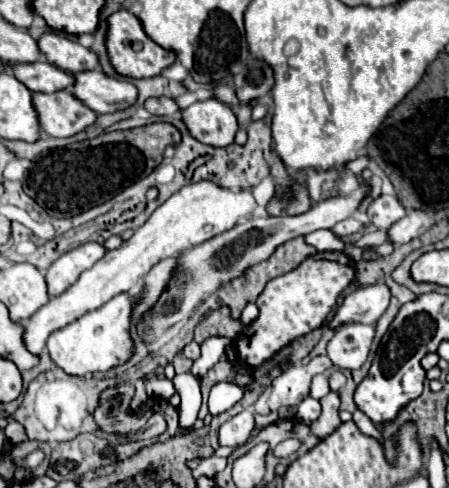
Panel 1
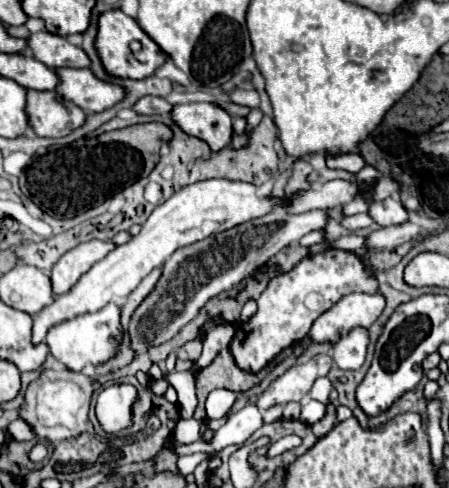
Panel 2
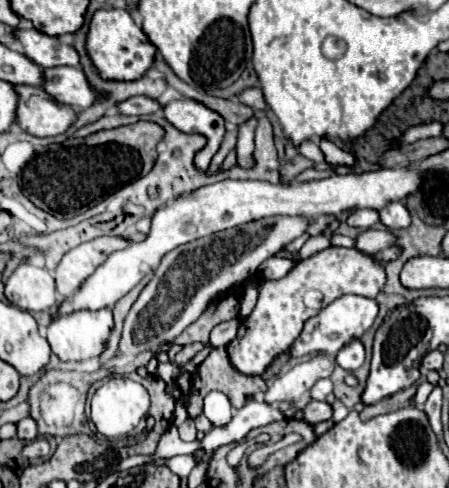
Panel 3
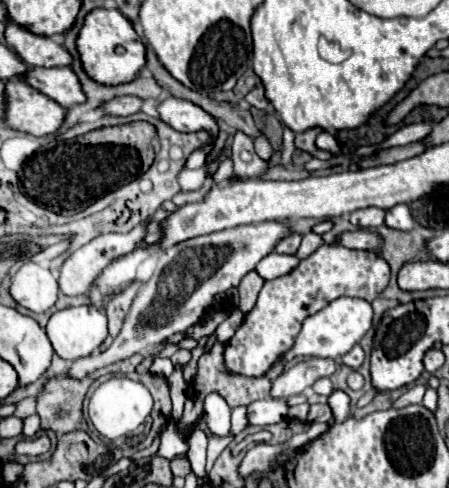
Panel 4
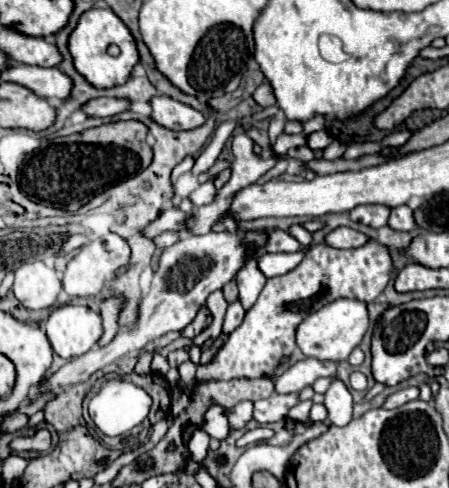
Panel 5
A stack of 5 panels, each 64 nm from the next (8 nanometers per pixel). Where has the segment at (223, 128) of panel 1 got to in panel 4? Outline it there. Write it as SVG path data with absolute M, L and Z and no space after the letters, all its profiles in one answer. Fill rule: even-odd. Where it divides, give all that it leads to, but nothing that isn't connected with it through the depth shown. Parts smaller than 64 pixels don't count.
M174 96L166 98L164 102L158 104L158 116L160 116L160 120L164 120L168 126L176 128L178 132L208 130L212 136L218 134L216 120L208 112L204 112L200 106L196 106L188 100L178 100ZM206 144L206 146L202 146L200 150L192 152L192 156L188 156L188 160L186 160L184 168L188 168L188 170L202 168L202 166L204 166L204 160L206 160L206 154L208 154L210 150L212 150L212 144Z

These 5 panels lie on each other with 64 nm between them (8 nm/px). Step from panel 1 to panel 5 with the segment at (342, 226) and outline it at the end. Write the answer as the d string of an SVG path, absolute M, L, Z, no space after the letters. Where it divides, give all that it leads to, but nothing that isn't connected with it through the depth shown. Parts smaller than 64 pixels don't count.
M364 204L350 212L350 218L354 222L360 222L360 224L366 224L372 228L386 226L388 216L390 216L390 208L384 208L382 204Z

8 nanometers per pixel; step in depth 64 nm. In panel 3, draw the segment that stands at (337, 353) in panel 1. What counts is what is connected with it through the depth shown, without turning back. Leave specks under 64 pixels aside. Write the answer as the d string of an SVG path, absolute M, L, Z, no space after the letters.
M352 340L348 346L344 346L338 352L336 362L338 362L338 366L342 366L342 368L346 368L350 372L358 370L362 366L362 362L364 362L364 346L358 340Z

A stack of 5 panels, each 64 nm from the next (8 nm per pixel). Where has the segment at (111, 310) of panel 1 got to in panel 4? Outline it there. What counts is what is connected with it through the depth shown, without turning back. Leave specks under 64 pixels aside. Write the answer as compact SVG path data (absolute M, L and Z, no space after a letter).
M92 306L64 308L50 316L46 334L60 358L76 360L98 350L108 334L106 322L106 314Z

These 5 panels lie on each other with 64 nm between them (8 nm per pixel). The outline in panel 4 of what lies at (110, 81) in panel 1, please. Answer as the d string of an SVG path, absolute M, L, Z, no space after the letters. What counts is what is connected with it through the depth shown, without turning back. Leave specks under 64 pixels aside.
M70 66L64 68L32 68L32 76L24 80L44 96L52 98L54 102L70 108L86 100L78 76L72 72Z

